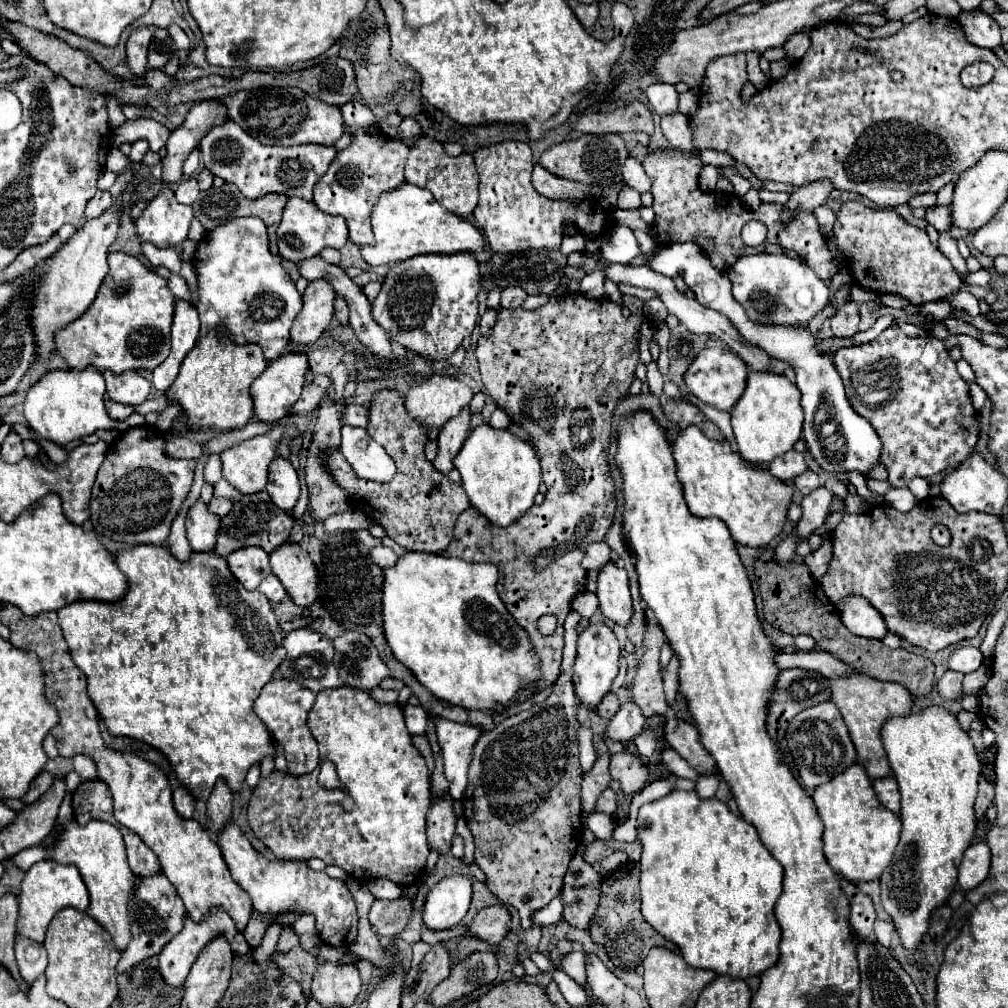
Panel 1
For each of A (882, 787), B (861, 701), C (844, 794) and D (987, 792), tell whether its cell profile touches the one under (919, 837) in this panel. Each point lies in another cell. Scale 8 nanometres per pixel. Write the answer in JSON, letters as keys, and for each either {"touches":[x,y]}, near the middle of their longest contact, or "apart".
{"A":{"touches":[899,792]},"B":{"touches":[883,742]},"C":{"touches":[896,846]},"D":{"touches":[975,798]}}

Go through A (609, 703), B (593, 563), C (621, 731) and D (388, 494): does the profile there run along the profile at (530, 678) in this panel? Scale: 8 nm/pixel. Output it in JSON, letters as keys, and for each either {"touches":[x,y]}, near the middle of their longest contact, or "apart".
{"A":"apart","B":"apart","C":"apart","D":{"touches":[423,552]}}

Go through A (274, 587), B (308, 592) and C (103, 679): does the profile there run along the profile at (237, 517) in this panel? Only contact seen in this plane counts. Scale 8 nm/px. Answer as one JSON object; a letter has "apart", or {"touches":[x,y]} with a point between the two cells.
{"A":"apart","B":{"touches":[278,547]},"C":{"touches":[217,554]}}

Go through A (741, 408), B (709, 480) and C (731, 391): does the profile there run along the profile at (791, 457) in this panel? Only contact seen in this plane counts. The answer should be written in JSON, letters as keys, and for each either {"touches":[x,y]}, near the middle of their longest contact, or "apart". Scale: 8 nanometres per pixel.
{"A":{"touches":[781,455]},"B":{"touches":[778,477]},"C":"apart"}

